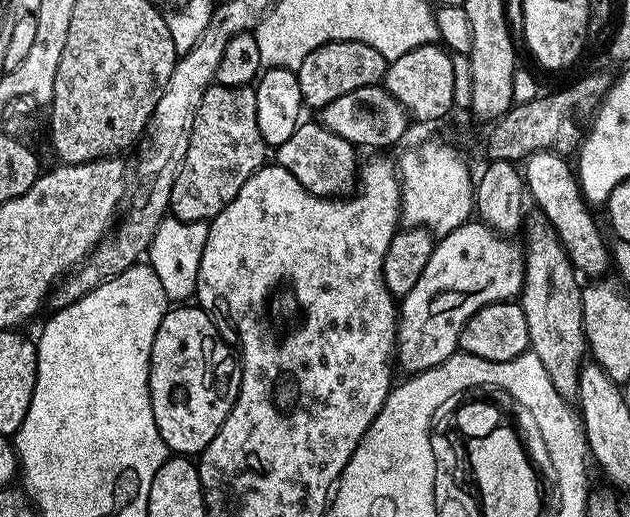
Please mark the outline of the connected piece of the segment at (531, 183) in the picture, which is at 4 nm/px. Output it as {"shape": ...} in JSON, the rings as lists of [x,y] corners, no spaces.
{"shape":[[[552,151],[529,154],[524,161],[526,191],[529,200],[538,204],[535,205],[537,210],[545,215],[552,228],[557,231],[560,243],[570,256],[575,270],[582,275],[587,273],[587,278],[598,279],[605,274],[602,272],[606,268],[611,268],[612,249],[608,241],[606,245],[593,215],[590,214],[593,212],[587,206],[582,188],[578,186],[575,166],[566,161],[569,160],[563,154]]]}

